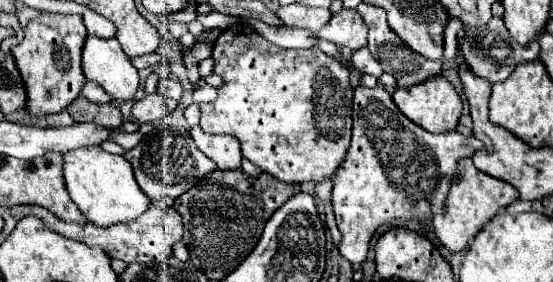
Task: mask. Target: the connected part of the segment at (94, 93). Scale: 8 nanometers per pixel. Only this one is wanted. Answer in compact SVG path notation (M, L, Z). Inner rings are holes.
M86 81L80 95L84 95L88 101L94 101L94 103L108 103L110 101L110 95L106 95L102 91L102 87L98 87L94 81Z

